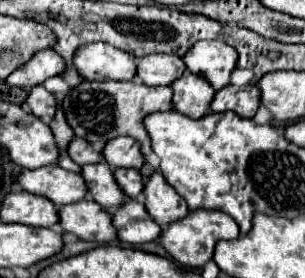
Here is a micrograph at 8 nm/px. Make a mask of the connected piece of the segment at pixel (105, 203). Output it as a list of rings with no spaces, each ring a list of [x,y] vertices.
[[[97,162],[97,164],[83,166],[81,176],[83,176],[85,184],[87,184],[89,196],[95,202],[99,202],[105,210],[117,208],[119,204],[123,204],[125,194],[117,186],[117,182],[113,178],[113,172],[111,172],[107,162]]]

